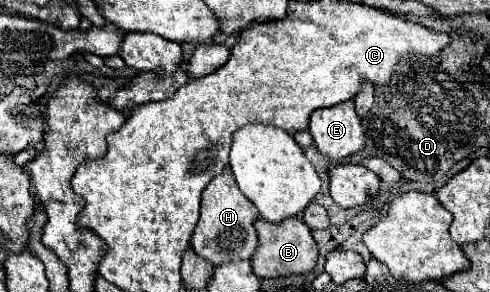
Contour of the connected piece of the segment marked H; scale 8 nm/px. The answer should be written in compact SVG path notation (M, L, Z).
M227 165L221 175L217 175L201 195L201 217L191 237L191 245L199 255L205 255L213 265L221 265L233 259L251 259L257 247L257 235L253 221L259 217L255 205L239 191L231 167Z

